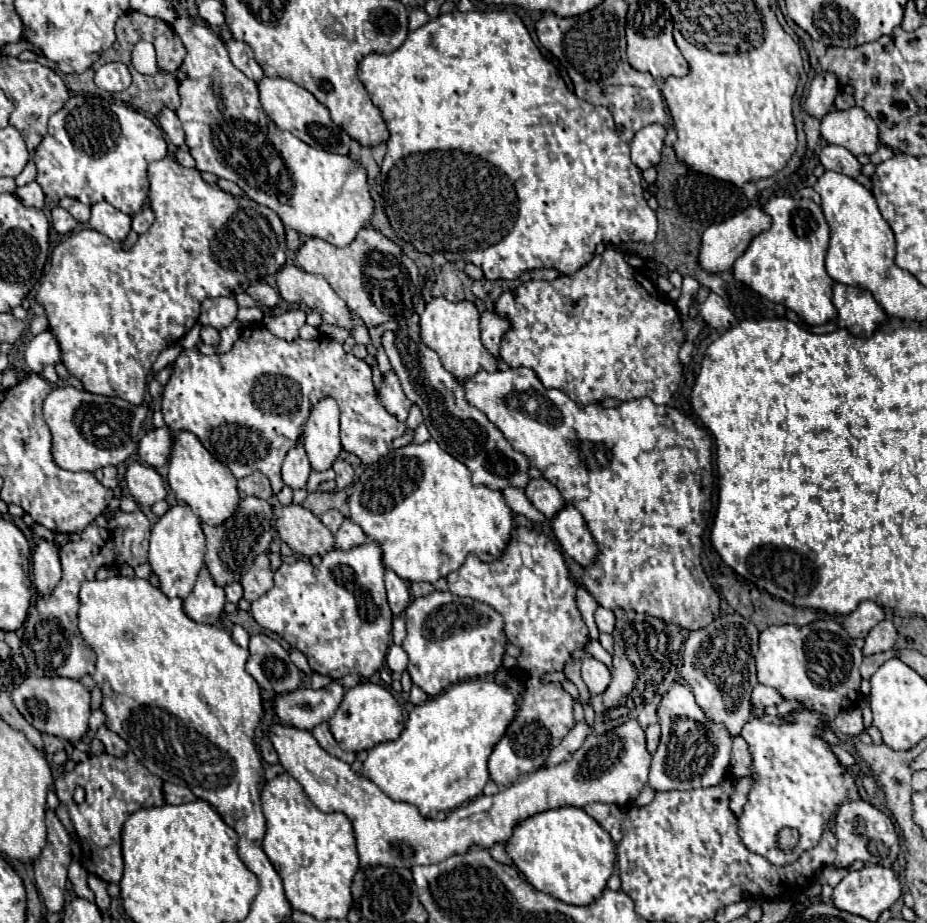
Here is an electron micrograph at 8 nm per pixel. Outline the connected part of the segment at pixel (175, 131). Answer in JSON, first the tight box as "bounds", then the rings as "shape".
{"bounds":[157,107,185,147],"shape":[[[163,107],[163,109],[159,111],[157,119],[159,119],[161,129],[169,135],[169,139],[171,139],[177,147],[179,147],[179,145],[183,145],[183,141],[185,141],[185,133],[183,133],[183,129],[181,129],[181,123],[179,123],[179,119],[177,119],[175,111],[171,111],[171,109]]]}

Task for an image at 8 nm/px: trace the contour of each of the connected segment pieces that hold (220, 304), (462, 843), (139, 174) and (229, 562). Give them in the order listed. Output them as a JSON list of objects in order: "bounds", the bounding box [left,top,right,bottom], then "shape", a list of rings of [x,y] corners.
[{"bounds":[201,297,237,331],"shape":[[[217,297],[217,299],[205,299],[201,303],[201,325],[211,325],[217,331],[229,327],[237,319],[237,301],[235,297]]]},{"bounds":[267,719,651,885],"shape":[[[629,719],[609,733],[591,733],[569,761],[523,775],[493,797],[479,795],[471,803],[447,813],[445,819],[427,819],[419,815],[415,805],[389,799],[369,777],[355,773],[349,763],[323,751],[309,731],[273,725],[267,735],[279,753],[279,763],[303,785],[315,807],[325,813],[345,813],[353,823],[361,859],[359,873],[355,875],[357,885],[365,881],[367,867],[383,865],[411,869],[415,865],[431,865],[445,861],[451,855],[467,853],[473,845],[491,849],[495,843],[507,843],[517,823],[549,809],[585,807],[593,801],[625,807],[639,797],[651,769],[651,753],[645,745],[645,731],[637,721]]]},{"bounds":[33,95,167,215],"shape":[[[71,95],[71,99],[49,119],[49,133],[35,149],[33,161],[37,165],[37,183],[49,201],[59,203],[63,197],[73,197],[85,205],[107,201],[121,213],[135,215],[143,209],[149,193],[149,163],[165,157],[167,143],[163,131],[143,113],[119,101],[105,101],[93,95]]]},{"bounds":[201,497,277,587],"shape":[[[243,497],[239,501],[237,511],[225,523],[221,525],[201,523],[201,527],[207,537],[205,565],[209,573],[213,575],[213,581],[225,587],[227,583],[239,581],[247,573],[247,569],[253,565],[259,553],[269,551],[271,541],[277,537],[277,515],[269,501],[263,501],[259,497]]]}]

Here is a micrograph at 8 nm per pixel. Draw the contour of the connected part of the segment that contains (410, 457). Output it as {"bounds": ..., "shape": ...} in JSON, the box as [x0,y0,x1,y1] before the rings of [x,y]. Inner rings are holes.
{"bounds":[349,439,515,583],"shape":[[[433,439],[421,445],[409,443],[397,451],[387,453],[375,465],[365,467],[349,493],[351,519],[363,529],[369,539],[375,539],[383,547],[383,563],[393,569],[405,581],[435,583],[441,577],[461,569],[469,553],[475,553],[479,561],[499,561],[513,535],[515,521],[513,509],[505,503],[501,491],[493,491],[485,485],[473,485],[469,469],[443,451]]]}

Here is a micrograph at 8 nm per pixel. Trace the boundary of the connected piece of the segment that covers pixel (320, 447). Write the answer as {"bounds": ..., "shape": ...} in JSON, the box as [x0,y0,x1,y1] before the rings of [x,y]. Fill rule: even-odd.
{"bounds":[301,399,341,471],"shape":[[[333,399],[317,403],[307,419],[301,443],[313,471],[327,471],[341,451],[339,409]]]}

